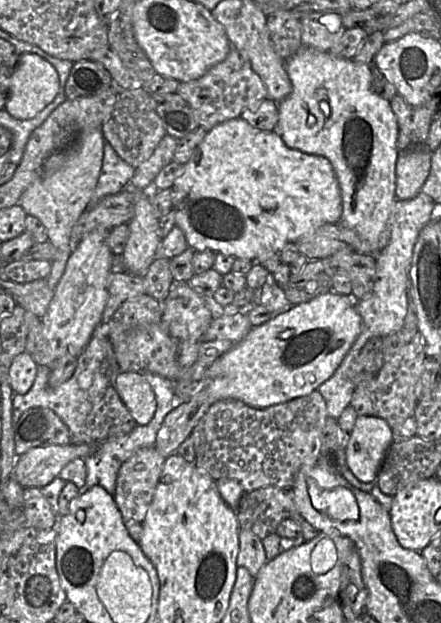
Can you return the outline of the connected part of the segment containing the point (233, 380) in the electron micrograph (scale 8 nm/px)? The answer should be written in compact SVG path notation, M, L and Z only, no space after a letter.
M330 291L295 305L268 322L252 327L246 337L217 358L203 377L193 384L194 393L205 393L210 404L221 400L239 400L255 409L266 409L316 391L330 379L362 330L362 319L354 300Z

